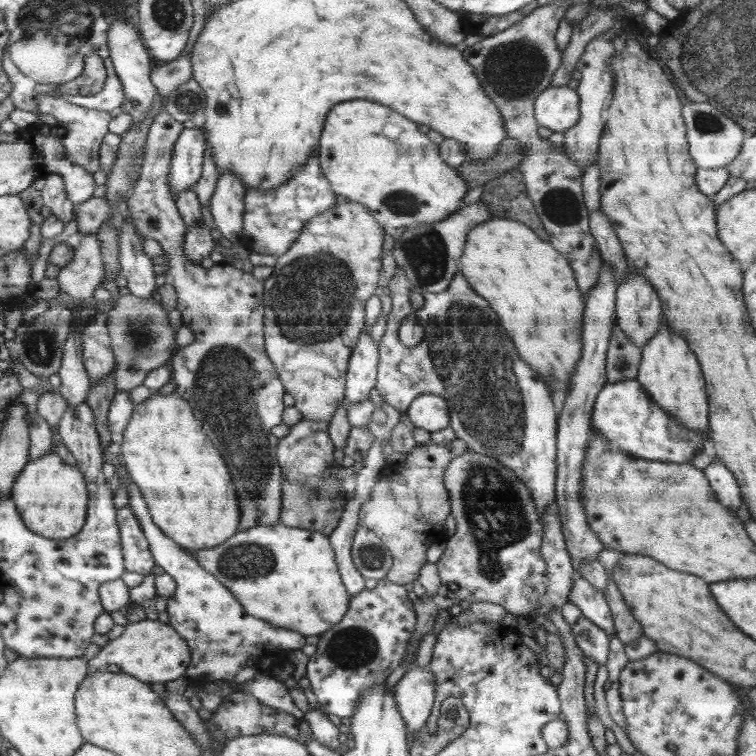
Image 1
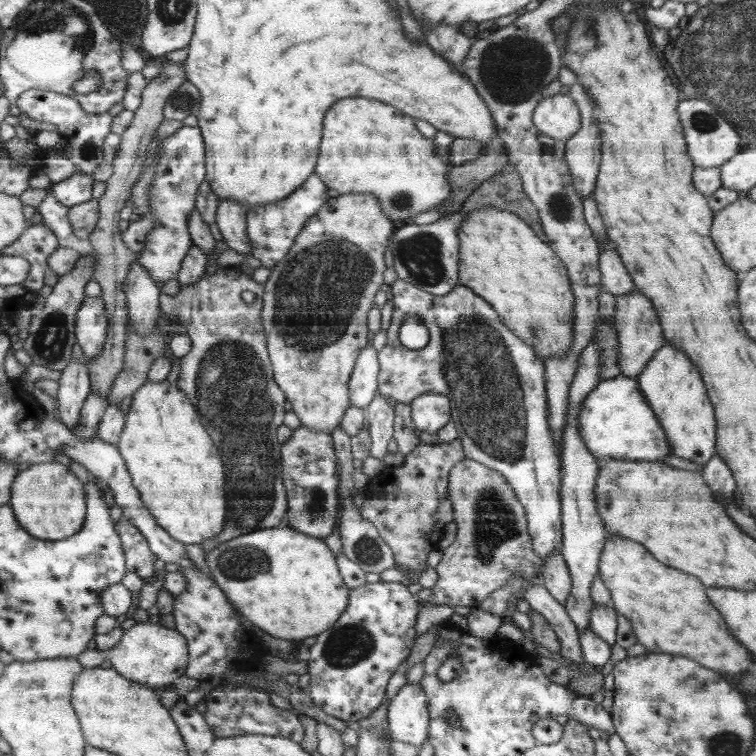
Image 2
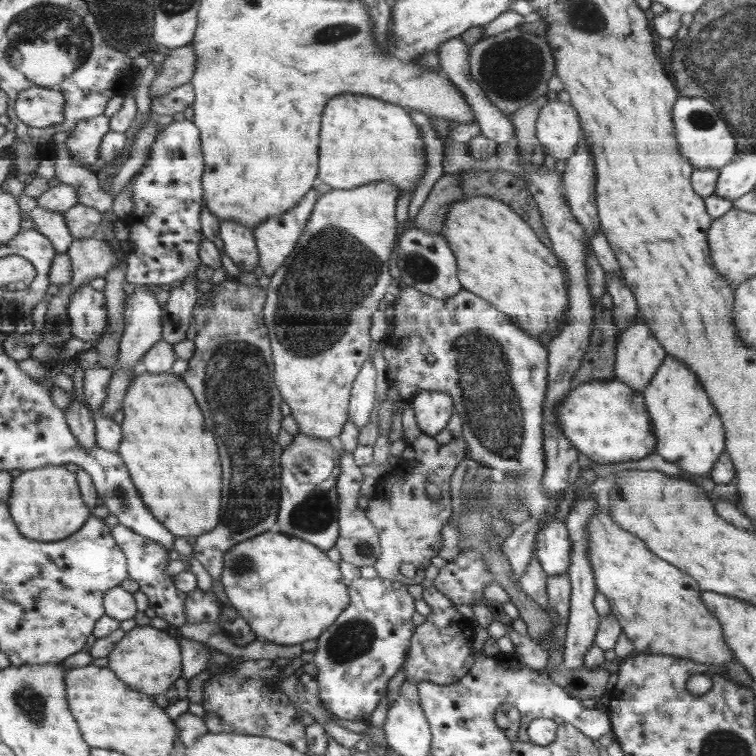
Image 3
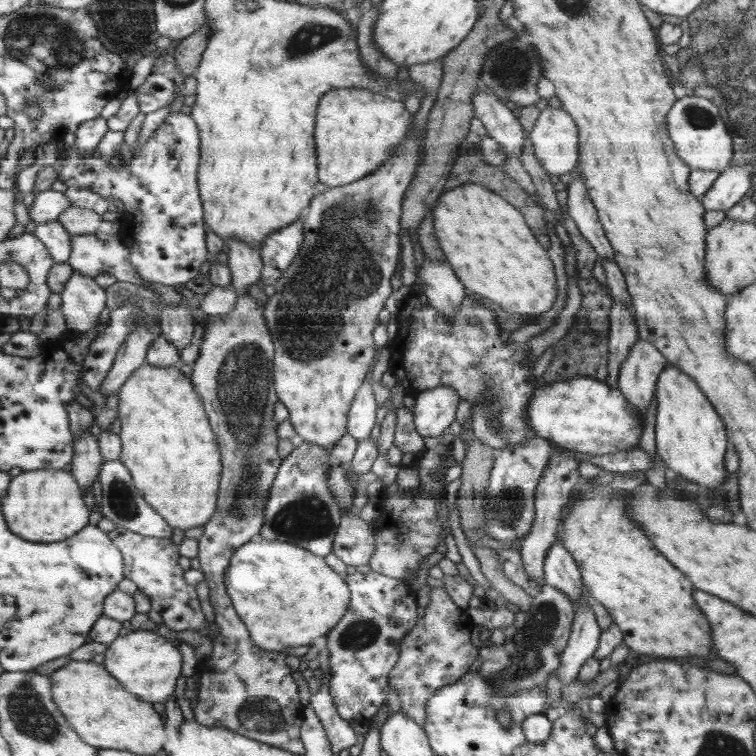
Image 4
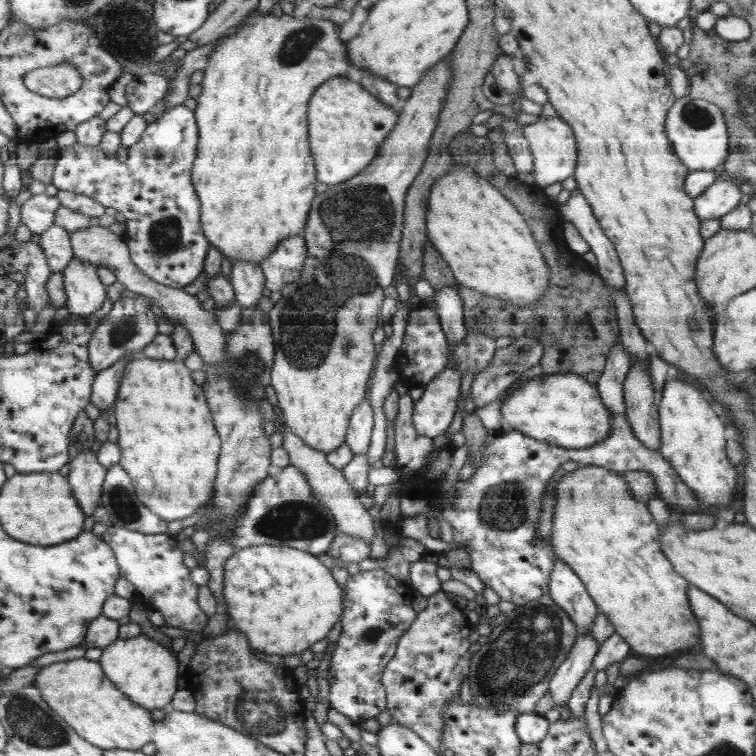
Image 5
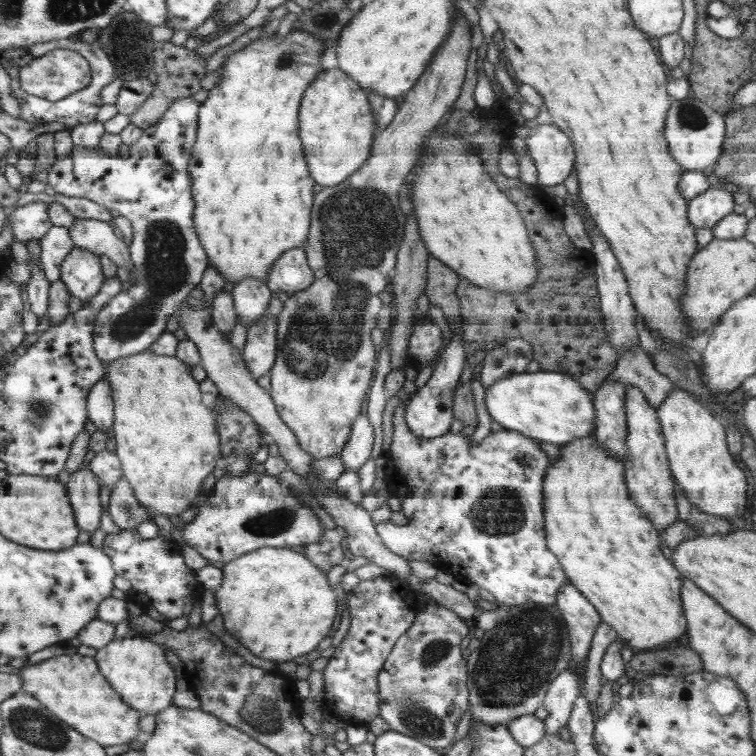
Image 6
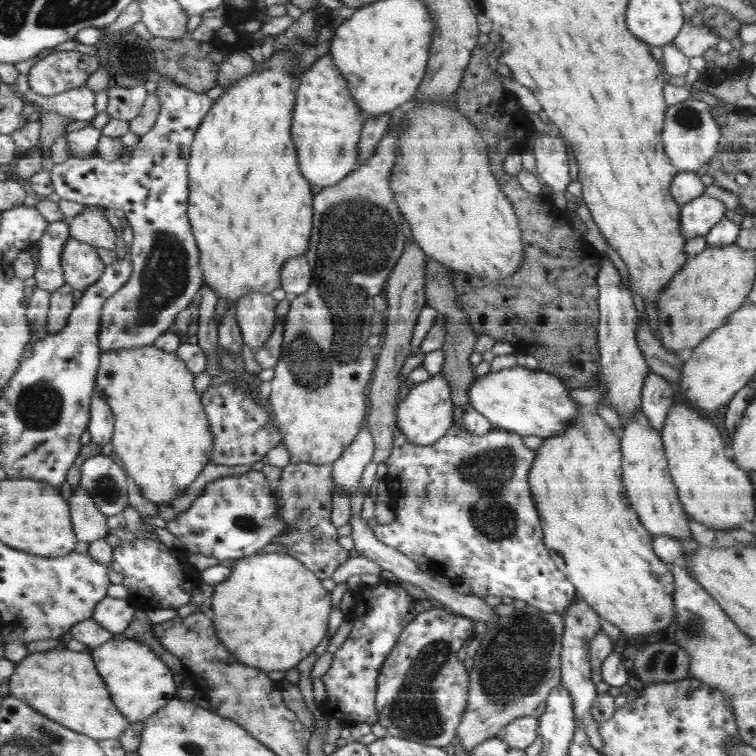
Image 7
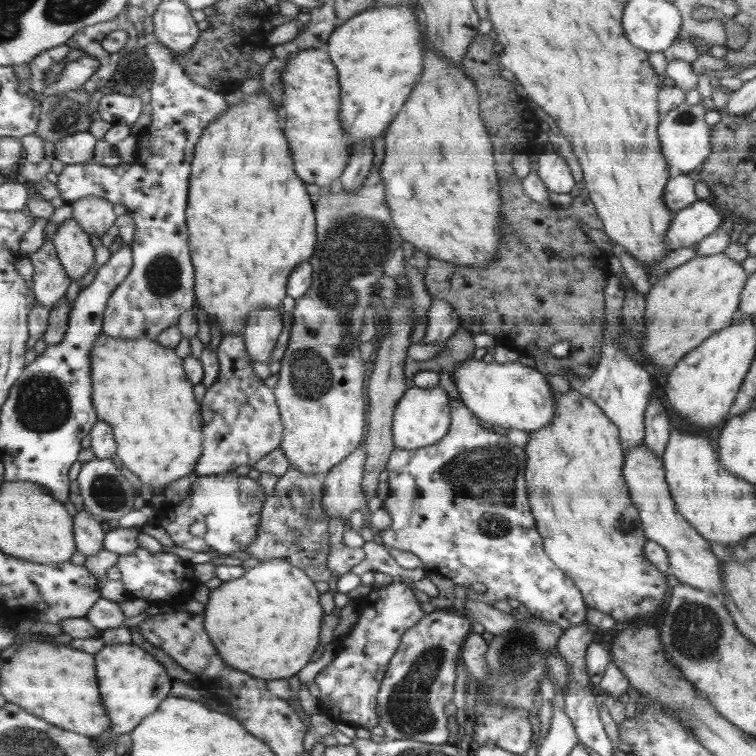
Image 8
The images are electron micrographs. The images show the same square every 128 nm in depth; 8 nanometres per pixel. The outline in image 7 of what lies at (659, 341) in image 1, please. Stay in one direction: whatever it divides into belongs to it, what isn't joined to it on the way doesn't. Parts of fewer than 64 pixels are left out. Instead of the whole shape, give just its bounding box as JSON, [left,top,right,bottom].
[661,401,754,529]

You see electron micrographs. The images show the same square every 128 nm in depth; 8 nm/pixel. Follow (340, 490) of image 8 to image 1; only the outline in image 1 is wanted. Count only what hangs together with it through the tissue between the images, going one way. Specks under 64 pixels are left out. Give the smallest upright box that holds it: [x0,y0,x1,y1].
[345,332,379,403]

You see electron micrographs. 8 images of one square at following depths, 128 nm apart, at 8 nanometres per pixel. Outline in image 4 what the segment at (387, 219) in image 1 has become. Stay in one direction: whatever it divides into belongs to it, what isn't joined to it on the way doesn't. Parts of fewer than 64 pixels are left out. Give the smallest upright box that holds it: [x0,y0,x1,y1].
[316,88,410,188]

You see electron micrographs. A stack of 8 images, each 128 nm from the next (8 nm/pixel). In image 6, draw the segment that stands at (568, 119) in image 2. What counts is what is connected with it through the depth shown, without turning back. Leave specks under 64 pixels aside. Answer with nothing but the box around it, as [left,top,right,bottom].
[511,123,576,186]

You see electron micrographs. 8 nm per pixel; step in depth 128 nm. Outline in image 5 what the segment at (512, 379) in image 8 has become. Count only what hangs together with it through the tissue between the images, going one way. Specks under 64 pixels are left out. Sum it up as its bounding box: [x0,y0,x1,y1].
[500,374,613,449]

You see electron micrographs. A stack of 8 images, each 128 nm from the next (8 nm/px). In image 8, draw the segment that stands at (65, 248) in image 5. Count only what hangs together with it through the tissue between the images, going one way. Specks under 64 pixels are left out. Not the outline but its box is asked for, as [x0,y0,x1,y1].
[29,224,73,310]

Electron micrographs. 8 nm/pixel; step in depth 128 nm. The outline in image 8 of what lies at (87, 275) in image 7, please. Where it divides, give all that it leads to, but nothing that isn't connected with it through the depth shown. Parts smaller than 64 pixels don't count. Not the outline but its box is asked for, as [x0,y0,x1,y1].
[54,218,94,280]

